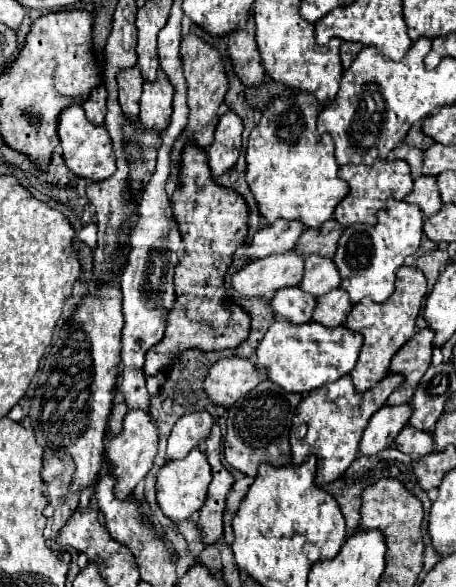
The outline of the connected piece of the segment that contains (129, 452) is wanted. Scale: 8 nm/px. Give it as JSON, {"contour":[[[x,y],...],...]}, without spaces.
{"contour":[[[140,408],[128,410],[122,424],[122,436],[110,442],[110,456],[106,456],[110,462],[110,470],[114,472],[114,476],[118,476],[118,492],[116,492],[118,498],[126,498],[136,488],[136,484],[150,472],[154,464],[154,456],[158,452],[158,442],[160,442],[160,434],[154,416]]]}

